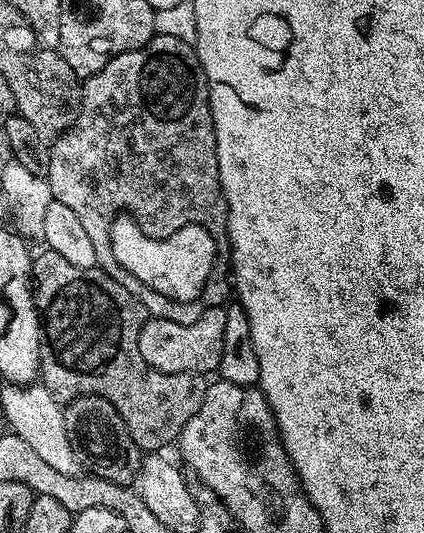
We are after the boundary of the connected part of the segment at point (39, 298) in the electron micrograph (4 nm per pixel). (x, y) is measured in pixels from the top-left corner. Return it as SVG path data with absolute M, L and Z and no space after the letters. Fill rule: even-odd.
M48 250L31 260L31 284L41 317L40 383L59 401L102 396L115 406L142 453L157 454L176 441L205 405L207 380L196 372L160 372L143 362L139 334L147 313L115 278L100 268L71 266L67 258Z

